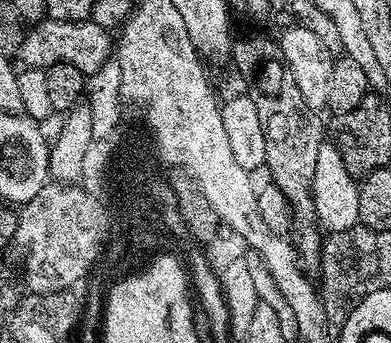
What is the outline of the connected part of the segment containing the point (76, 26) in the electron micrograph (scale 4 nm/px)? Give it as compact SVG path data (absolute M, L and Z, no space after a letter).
M48 18L34 23L28 29L21 43L19 60L26 69L47 69L59 62L67 62L71 66L79 66L86 77L92 77L114 55L115 40L110 29L102 28L92 19L50 20Z

